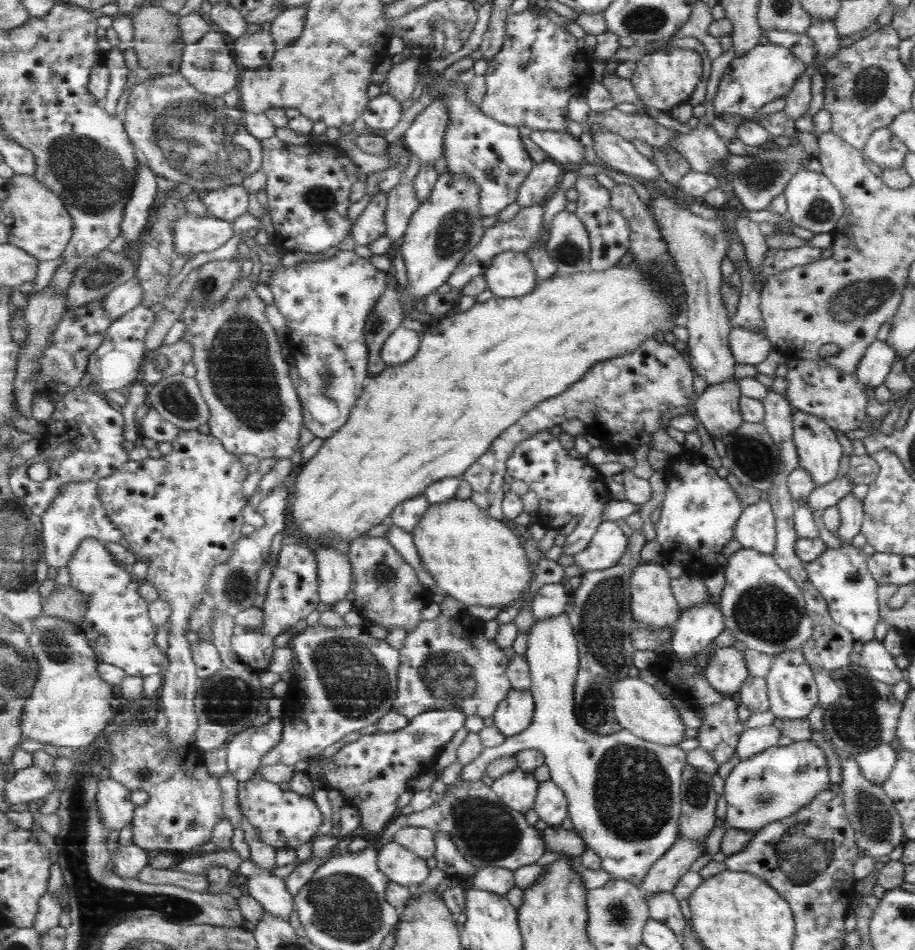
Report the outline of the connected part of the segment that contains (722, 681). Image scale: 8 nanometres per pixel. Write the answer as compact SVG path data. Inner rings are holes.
M734 646L715 648L709 653L704 676L720 694L736 694L750 675L744 652Z

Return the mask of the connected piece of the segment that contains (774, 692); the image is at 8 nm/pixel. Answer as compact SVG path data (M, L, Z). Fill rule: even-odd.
M784 650L784 652L773 655L772 666L765 680L768 688L769 710L775 718L807 718L816 703L819 702L818 687L813 674L814 671L800 650Z

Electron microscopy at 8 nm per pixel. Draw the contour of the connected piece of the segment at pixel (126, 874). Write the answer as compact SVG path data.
M133 844L120 846L113 852L114 869L118 877L124 879L138 879L142 870L151 865L153 854L144 848Z

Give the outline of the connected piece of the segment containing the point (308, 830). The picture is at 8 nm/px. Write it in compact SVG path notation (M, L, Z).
M260 772L252 780L240 781L239 789L244 815L256 829L260 830L261 841L276 850L297 849L316 839L324 824L325 815L314 798L303 796L292 789L283 790L279 783L264 779Z

